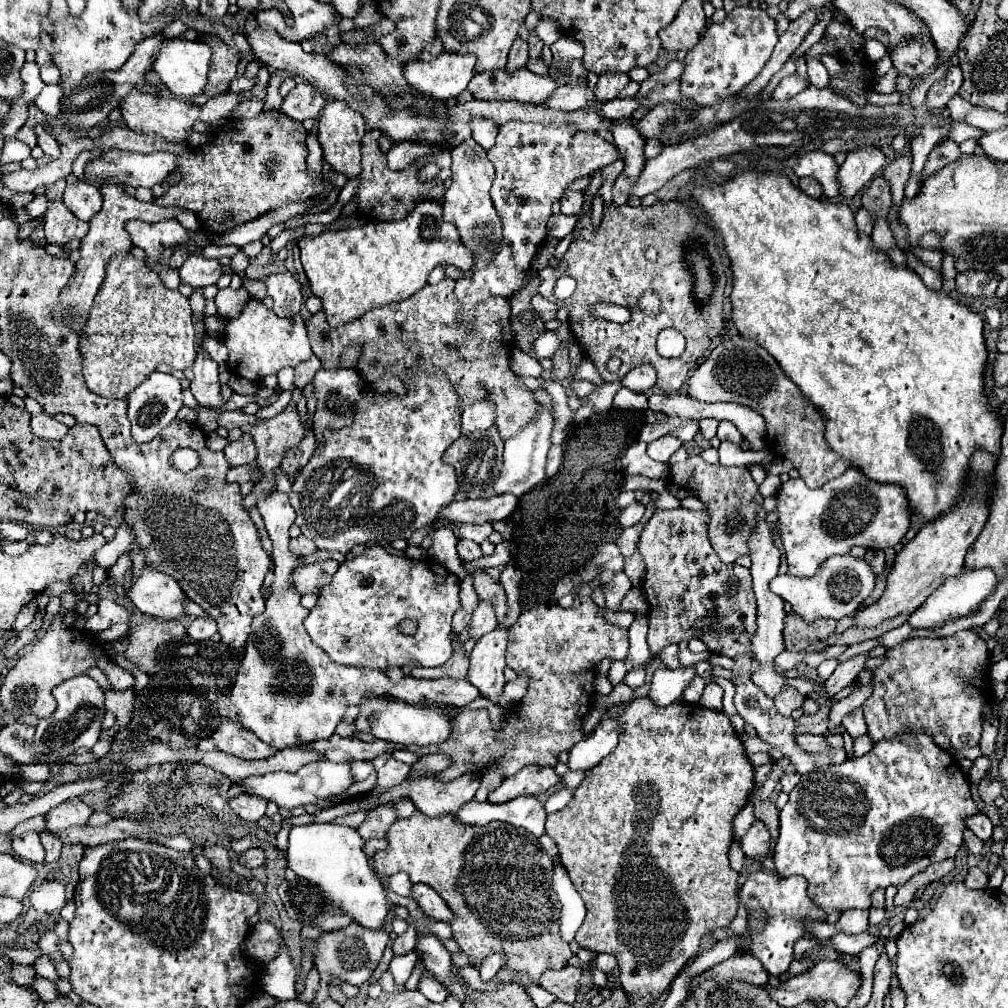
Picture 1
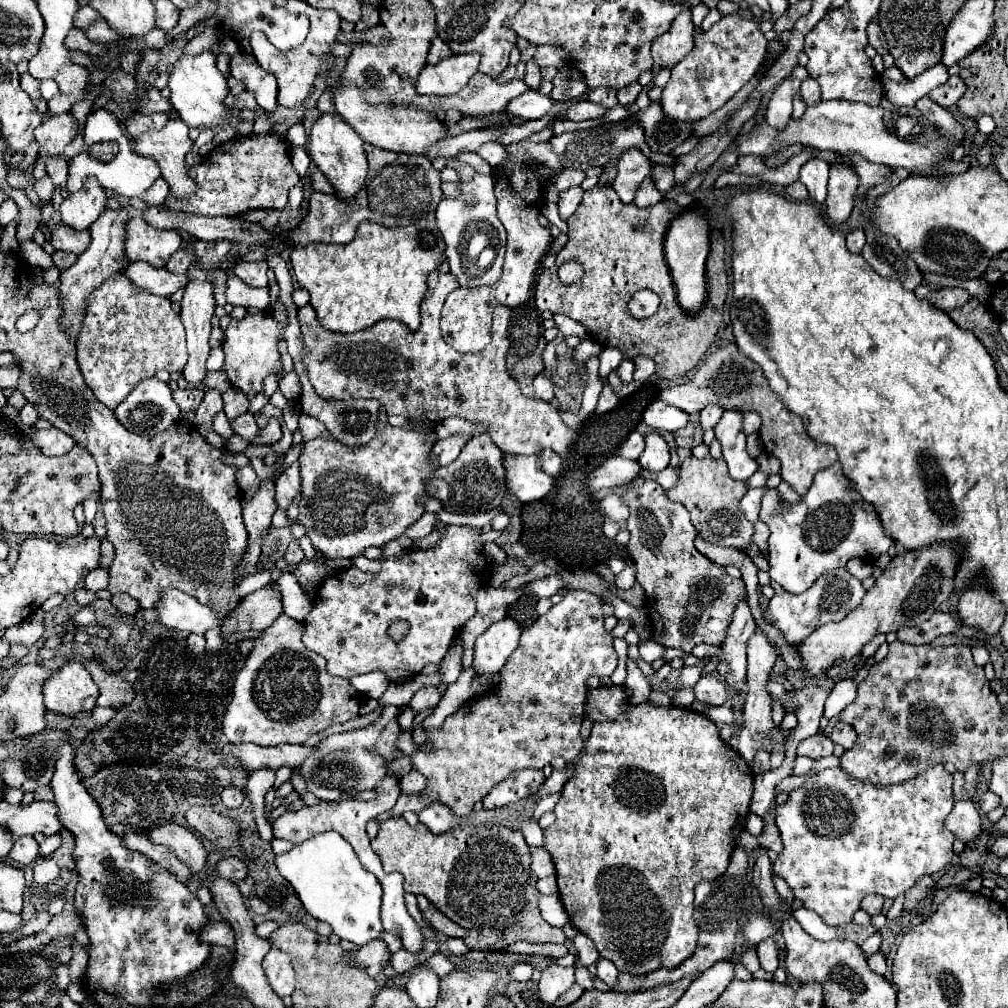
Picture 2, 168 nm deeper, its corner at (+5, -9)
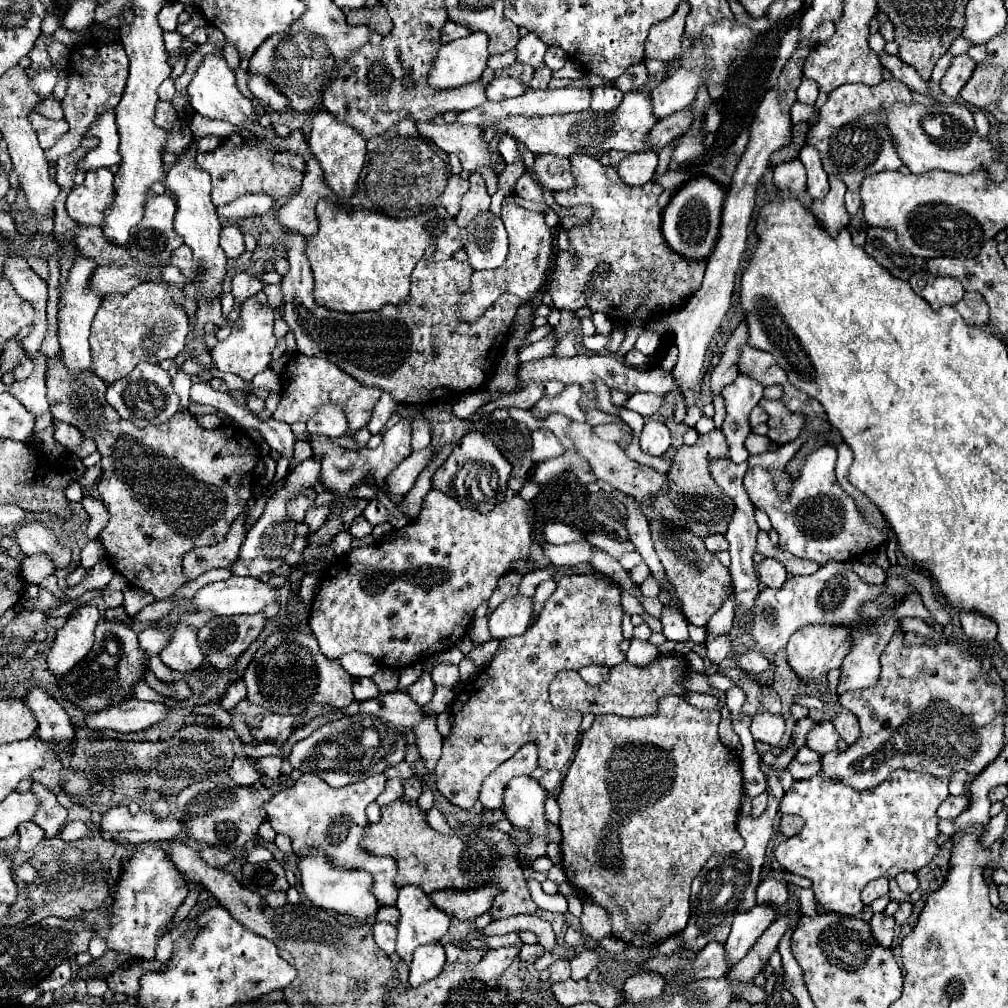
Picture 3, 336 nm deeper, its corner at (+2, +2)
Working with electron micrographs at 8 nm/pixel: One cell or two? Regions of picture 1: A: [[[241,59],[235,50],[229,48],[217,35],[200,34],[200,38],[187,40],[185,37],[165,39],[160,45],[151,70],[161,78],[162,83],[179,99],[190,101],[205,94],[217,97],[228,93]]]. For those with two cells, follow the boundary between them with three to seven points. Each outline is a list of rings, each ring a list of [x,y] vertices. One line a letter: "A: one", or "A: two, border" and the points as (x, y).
A: two, border (200, 39), (212, 51), (208, 81), (203, 89), (205, 93)

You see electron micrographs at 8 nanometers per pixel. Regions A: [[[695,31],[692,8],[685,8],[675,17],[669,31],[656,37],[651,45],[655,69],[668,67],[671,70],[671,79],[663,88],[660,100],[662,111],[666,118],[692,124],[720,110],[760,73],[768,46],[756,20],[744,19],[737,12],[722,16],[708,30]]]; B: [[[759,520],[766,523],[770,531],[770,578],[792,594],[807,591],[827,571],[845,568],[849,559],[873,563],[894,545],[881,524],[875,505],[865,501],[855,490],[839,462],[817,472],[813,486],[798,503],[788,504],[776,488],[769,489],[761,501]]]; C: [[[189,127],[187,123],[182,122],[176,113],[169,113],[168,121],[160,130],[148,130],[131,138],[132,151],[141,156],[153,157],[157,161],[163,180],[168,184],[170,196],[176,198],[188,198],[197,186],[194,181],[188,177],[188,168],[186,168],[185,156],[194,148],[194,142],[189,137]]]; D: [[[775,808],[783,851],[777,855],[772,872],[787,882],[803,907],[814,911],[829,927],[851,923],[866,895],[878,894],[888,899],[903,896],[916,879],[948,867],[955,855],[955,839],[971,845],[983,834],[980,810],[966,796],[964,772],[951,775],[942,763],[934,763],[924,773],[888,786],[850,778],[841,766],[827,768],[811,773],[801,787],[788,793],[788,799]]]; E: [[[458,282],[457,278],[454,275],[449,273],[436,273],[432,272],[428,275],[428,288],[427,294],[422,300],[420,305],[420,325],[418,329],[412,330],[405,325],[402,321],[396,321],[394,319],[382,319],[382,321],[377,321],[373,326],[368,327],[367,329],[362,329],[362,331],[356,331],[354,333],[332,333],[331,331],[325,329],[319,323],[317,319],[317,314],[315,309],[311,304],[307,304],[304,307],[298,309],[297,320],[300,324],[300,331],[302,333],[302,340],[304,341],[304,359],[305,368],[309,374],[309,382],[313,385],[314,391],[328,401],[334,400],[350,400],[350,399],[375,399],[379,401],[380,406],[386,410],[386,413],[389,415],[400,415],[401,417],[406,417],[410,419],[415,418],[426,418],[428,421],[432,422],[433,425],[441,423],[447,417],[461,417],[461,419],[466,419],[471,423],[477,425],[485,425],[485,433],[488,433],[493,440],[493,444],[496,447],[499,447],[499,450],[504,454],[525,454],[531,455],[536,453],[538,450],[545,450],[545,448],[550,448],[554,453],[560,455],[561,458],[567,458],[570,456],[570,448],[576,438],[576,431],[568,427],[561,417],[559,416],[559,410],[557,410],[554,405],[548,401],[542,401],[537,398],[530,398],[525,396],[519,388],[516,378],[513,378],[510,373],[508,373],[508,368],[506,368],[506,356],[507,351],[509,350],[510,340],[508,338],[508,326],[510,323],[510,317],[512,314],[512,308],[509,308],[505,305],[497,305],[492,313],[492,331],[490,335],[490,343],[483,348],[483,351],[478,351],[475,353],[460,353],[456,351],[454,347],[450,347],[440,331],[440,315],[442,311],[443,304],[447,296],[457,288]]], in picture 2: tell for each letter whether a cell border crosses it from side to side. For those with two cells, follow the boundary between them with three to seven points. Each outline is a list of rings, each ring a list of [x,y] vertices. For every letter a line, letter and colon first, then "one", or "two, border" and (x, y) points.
A: two, border (696, 33), (693, 37), (692, 48), (670, 68)
B: one
C: one
D: two, border (952, 775), (951, 787), (954, 803), (944, 819), (944, 825), (956, 838)
E: one

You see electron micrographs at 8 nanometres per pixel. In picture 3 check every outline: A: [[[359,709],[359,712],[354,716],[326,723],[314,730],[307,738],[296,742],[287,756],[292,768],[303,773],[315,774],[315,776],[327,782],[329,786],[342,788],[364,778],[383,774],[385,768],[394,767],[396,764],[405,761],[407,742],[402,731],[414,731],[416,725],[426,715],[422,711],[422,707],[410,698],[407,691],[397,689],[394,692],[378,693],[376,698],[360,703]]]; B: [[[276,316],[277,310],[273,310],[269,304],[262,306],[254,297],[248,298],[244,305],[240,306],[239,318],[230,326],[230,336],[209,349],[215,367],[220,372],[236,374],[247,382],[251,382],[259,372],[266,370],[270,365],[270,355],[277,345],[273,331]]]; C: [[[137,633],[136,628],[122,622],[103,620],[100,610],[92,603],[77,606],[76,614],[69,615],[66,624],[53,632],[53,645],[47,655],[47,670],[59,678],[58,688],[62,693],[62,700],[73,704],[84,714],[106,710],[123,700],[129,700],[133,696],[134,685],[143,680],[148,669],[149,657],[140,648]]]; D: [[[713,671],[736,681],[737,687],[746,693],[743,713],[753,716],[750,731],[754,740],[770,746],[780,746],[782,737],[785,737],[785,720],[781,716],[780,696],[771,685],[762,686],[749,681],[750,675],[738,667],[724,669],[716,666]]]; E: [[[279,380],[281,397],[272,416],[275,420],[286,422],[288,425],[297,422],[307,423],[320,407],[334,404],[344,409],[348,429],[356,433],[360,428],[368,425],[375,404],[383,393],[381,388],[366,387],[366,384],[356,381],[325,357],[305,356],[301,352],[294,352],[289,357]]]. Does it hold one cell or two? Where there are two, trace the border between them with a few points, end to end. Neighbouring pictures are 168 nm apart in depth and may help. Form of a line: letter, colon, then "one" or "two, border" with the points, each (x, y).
A: one
B: one
C: two, border (102, 620), (94, 628), (93, 644), (87, 654), (65, 674), (58, 677)
D: two, border (780, 715), (759, 711), (753, 716)
E: one

